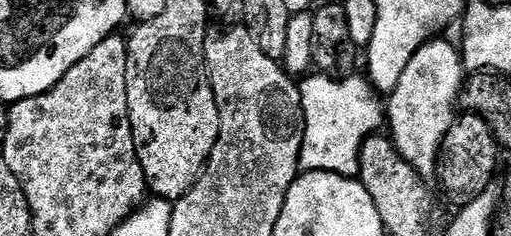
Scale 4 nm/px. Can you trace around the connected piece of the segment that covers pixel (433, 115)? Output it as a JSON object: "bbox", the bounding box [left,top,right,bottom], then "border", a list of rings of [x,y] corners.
{"bbox":[388,39,464,174],"border":[[[435,39],[421,45],[408,59],[404,75],[388,97],[388,136],[398,154],[417,173],[433,174],[438,167],[442,144],[456,119],[454,105],[459,104],[464,84],[464,66],[459,46],[446,39]]]}

